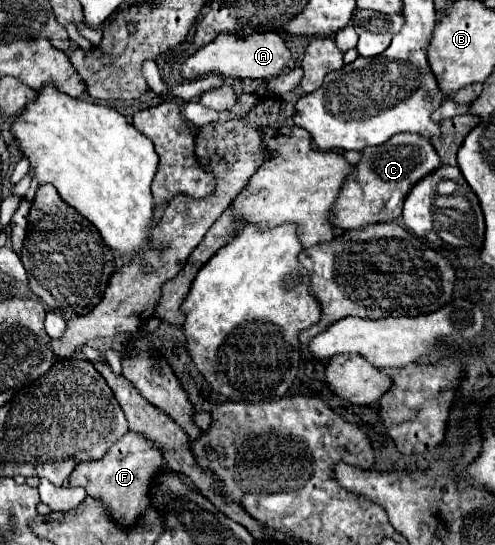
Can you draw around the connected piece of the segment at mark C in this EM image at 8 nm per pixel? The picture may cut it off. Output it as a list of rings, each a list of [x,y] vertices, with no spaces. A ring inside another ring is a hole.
[[[398,133],[390,137],[386,145],[364,149],[360,161],[354,163],[354,173],[346,179],[346,185],[342,185],[334,209],[330,209],[330,223],[340,229],[362,229],[372,223],[398,219],[406,193],[438,165],[442,165],[438,153],[430,141],[418,137],[418,133]]]

